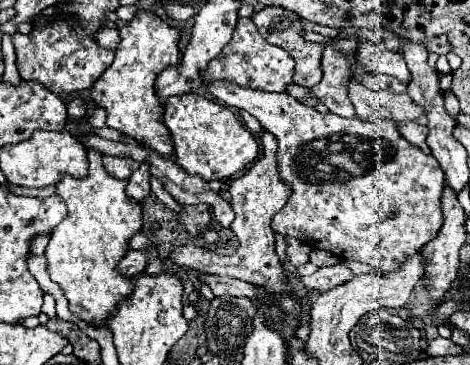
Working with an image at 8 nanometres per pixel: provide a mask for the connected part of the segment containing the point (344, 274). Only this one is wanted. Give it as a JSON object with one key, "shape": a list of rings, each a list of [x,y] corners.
{"shape":[[[337,263],[337,265],[331,265],[331,267],[319,267],[313,275],[307,275],[307,277],[301,277],[301,283],[303,287],[307,289],[321,289],[321,291],[329,291],[345,281],[353,279],[353,273],[343,265],[343,263]]]}

